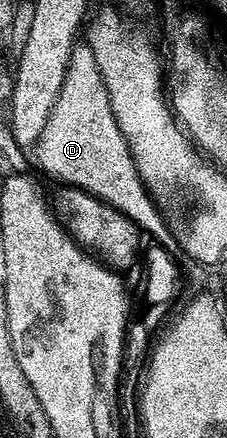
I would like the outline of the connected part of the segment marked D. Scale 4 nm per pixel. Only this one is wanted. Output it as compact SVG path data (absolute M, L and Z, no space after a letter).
M78 43L69 55L63 86L55 98L47 126L41 128L39 138L31 149L31 155L47 175L59 180L57 182L89 192L133 220L142 233L150 232L158 245L165 249L172 247L167 239L167 226L161 225L158 219L156 202L137 173L133 161L134 149L127 146L119 122L115 122L99 62L95 62L95 54L88 43Z

